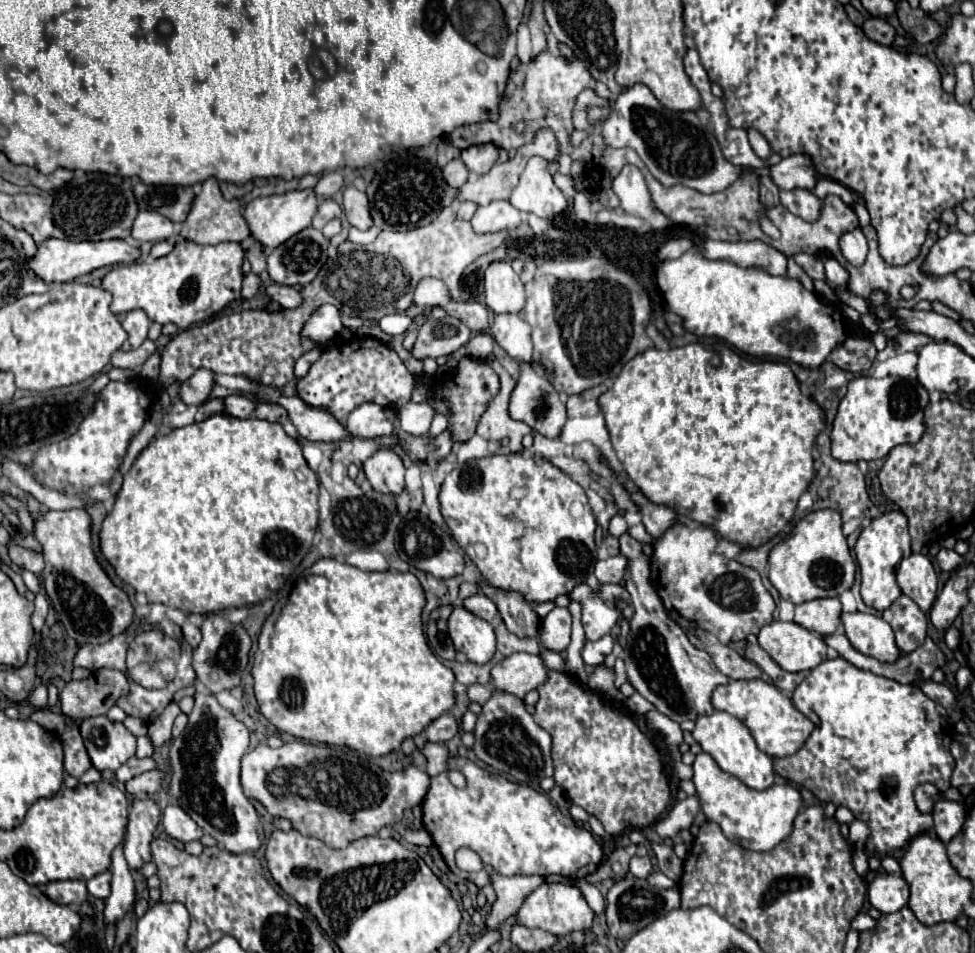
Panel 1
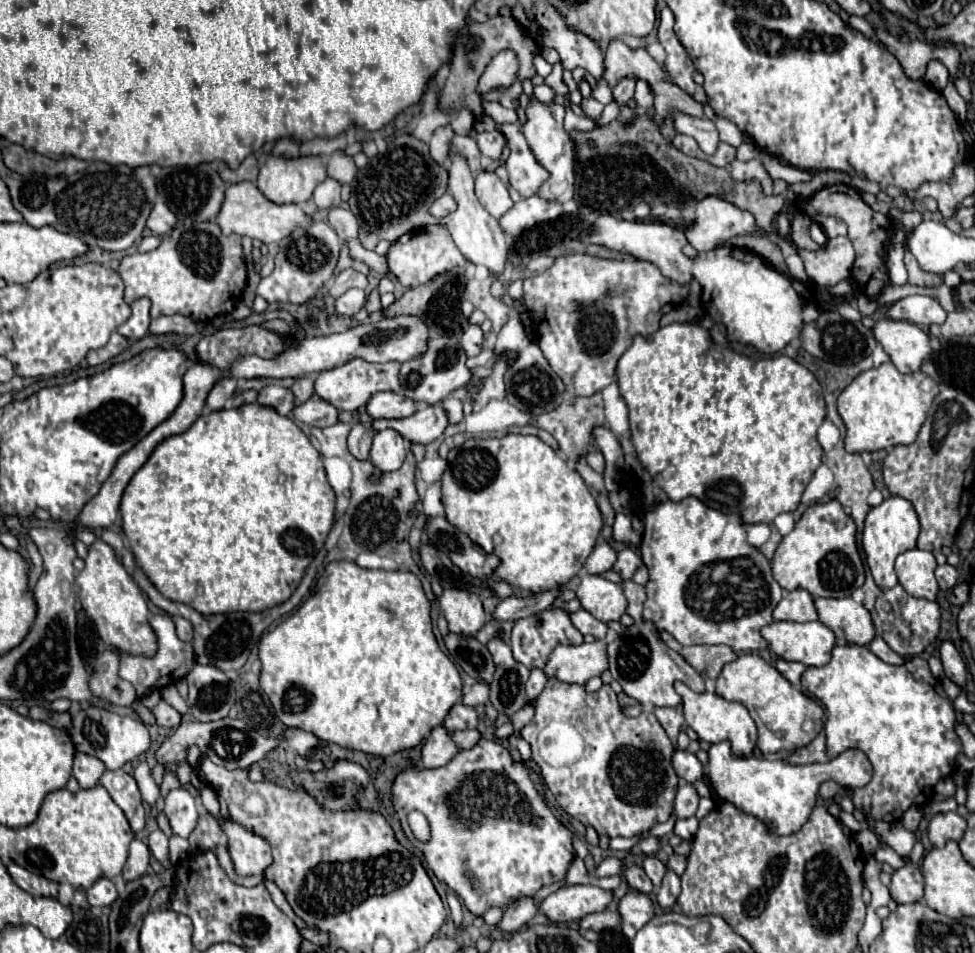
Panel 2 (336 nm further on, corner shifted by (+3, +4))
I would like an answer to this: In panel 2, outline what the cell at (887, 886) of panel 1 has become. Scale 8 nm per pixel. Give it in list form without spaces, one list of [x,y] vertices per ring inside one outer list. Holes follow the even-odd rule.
[[[907,862],[903,868],[891,874],[891,898],[897,904],[911,904],[923,898],[923,876],[919,866]]]

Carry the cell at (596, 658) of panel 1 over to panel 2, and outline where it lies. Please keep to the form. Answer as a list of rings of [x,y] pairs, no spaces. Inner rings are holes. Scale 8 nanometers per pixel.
[[[543,610],[539,616],[529,616],[523,620],[517,620],[511,634],[511,648],[517,662],[525,664],[527,668],[541,668],[545,664],[545,658],[551,654],[555,646],[579,646],[583,644],[583,634],[569,622],[569,614],[565,610]],[[541,620],[541,626],[537,622]]]

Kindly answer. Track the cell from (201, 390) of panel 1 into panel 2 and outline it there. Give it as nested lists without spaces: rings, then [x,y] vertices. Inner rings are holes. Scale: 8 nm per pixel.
[[[225,376],[225,378],[217,380],[217,384],[211,388],[211,392],[207,396],[207,408],[209,410],[221,410],[225,406],[225,402],[233,396],[235,386],[237,384],[231,376]]]

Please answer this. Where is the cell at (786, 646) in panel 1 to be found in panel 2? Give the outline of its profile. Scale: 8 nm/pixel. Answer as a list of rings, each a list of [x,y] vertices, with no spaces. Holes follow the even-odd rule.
[[[771,622],[761,636],[779,658],[805,666],[825,666],[835,646],[835,634],[821,622]]]

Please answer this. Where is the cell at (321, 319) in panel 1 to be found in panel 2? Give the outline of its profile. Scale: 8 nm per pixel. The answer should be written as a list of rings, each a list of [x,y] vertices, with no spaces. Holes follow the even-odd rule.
[[[351,288],[351,290],[347,290],[343,296],[339,296],[335,300],[335,312],[341,314],[341,316],[353,316],[353,314],[357,314],[363,308],[365,298],[367,296],[365,296],[363,290]]]

